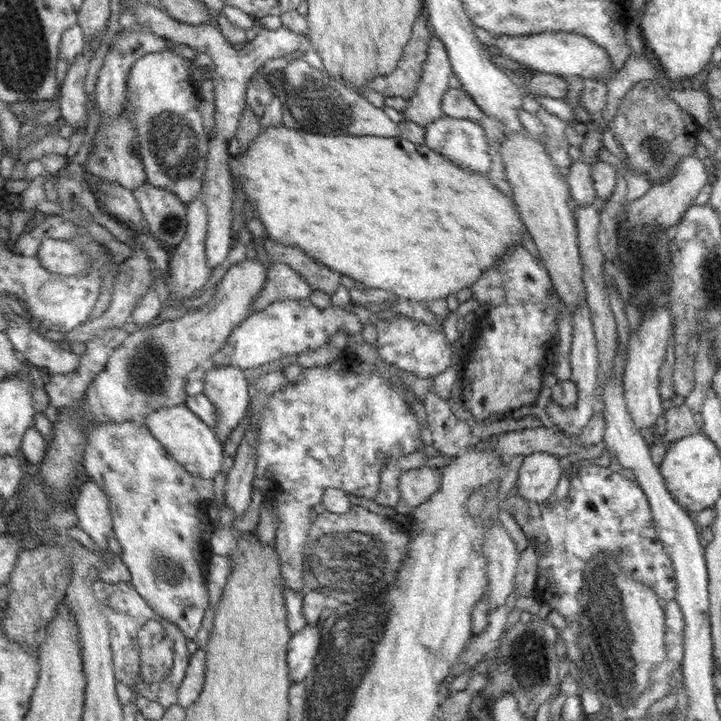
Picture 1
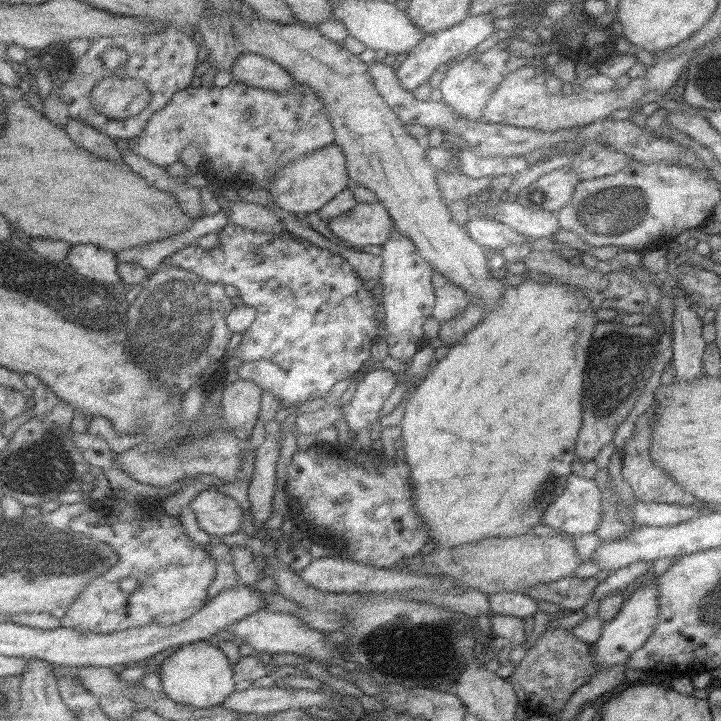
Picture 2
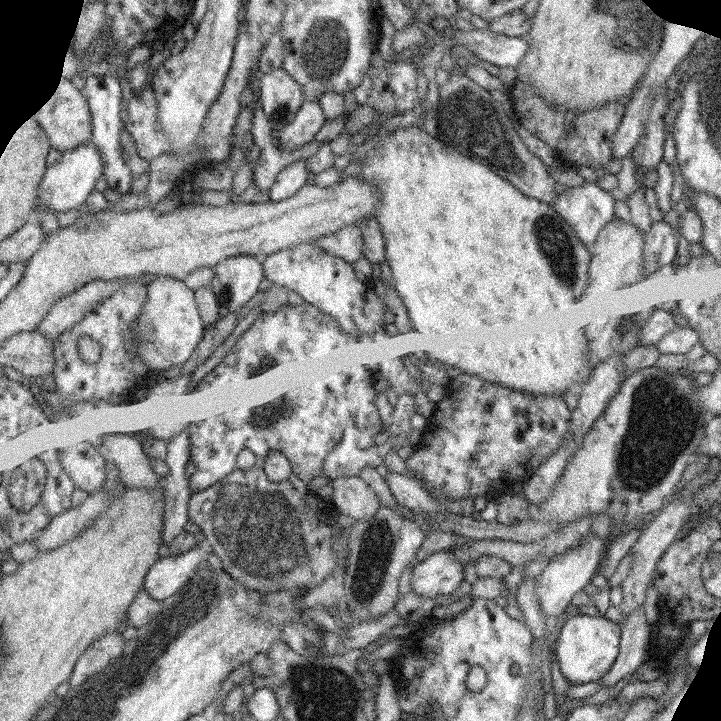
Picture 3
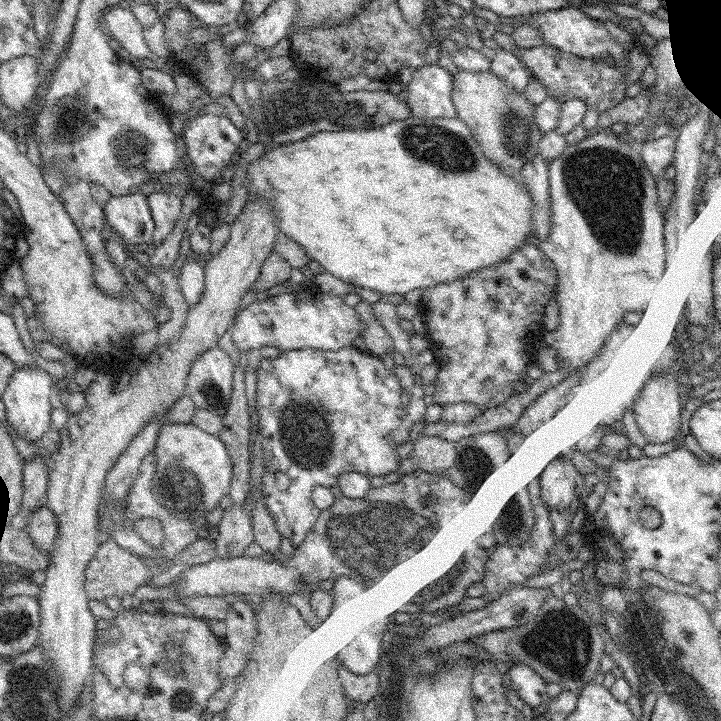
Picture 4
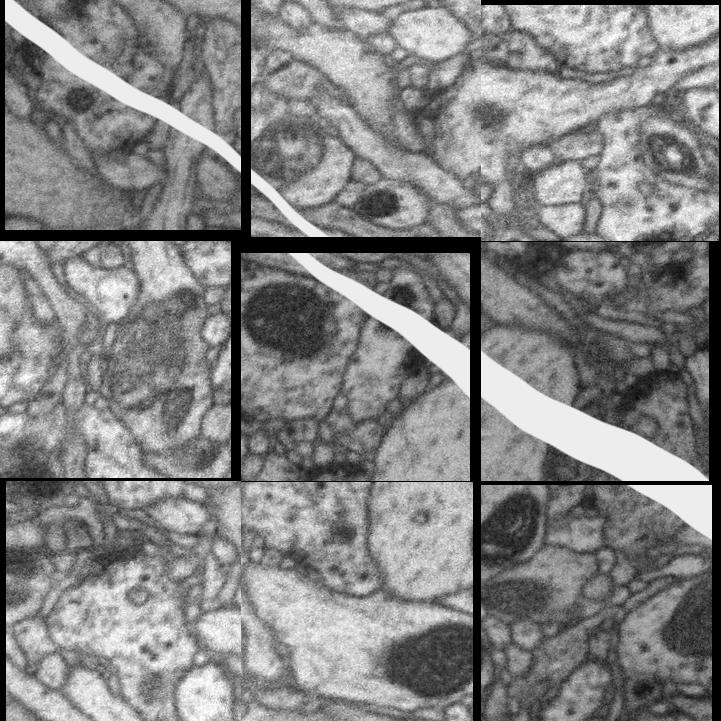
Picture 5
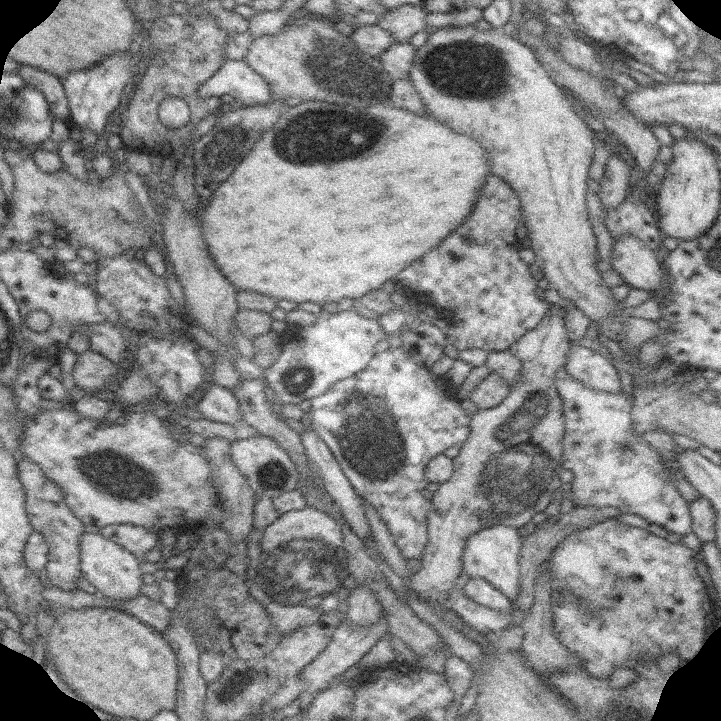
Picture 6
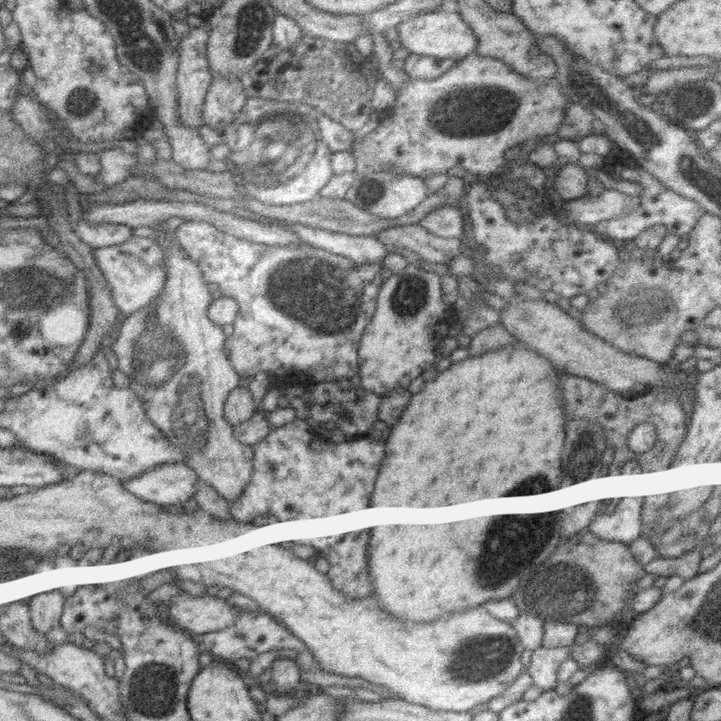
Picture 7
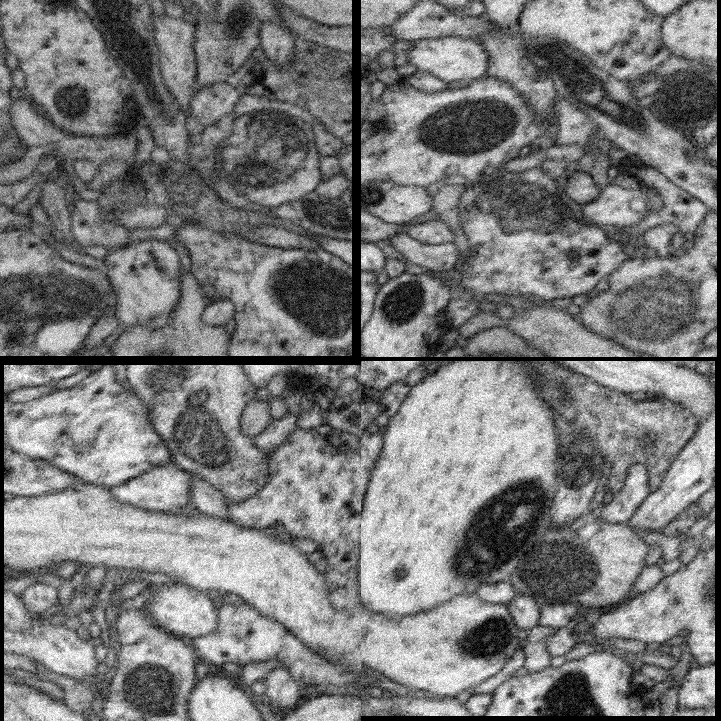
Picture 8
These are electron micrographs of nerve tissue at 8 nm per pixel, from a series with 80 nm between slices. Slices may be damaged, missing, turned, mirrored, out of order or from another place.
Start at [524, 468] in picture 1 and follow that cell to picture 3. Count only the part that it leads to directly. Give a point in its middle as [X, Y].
[443, 572]

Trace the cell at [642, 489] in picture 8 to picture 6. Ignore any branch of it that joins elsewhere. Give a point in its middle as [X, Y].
[239, 79]

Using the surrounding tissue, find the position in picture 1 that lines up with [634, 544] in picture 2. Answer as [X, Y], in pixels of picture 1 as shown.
[475, 74]

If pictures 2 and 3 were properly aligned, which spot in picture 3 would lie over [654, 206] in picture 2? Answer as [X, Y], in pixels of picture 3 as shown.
[337, 15]

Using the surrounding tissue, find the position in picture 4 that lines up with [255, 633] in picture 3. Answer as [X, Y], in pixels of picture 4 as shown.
[469, 641]

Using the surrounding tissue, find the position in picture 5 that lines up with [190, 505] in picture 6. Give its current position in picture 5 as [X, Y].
[423, 130]

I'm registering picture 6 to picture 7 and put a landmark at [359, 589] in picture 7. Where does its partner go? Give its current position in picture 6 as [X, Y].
[510, 192]

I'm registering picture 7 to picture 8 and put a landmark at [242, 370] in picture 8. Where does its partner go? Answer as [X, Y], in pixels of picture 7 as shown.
[227, 361]

